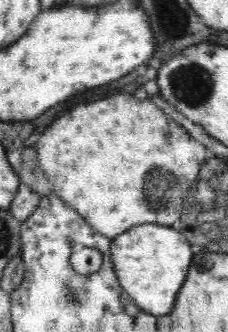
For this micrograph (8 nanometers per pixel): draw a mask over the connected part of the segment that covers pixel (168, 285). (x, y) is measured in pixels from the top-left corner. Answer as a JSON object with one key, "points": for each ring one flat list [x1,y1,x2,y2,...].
{"points":[[143,224,112,239,110,256,121,287,144,312,154,316,170,313,187,277,193,251,191,243,175,226]]}

